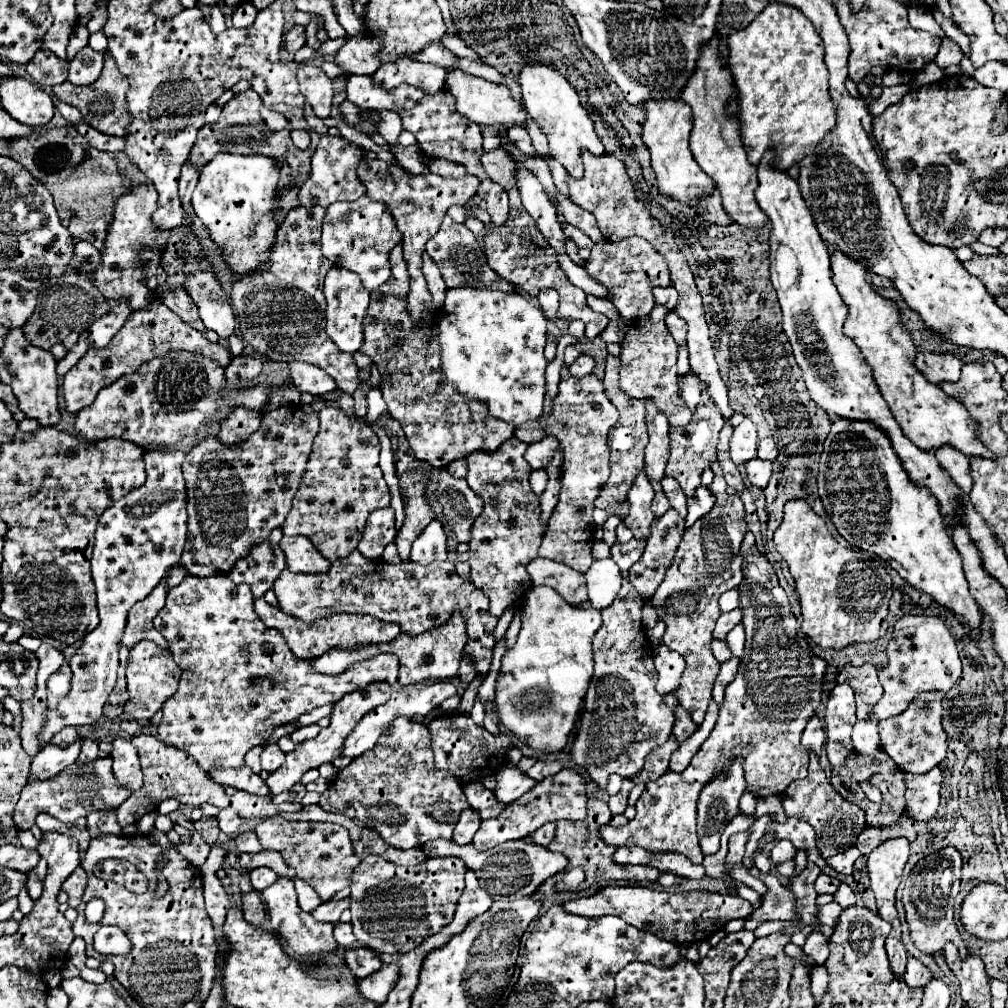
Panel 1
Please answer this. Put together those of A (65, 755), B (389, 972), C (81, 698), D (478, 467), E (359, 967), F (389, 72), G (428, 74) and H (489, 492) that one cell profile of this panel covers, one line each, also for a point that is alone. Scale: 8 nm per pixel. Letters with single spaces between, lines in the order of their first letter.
A
B
C
D H
E
F G

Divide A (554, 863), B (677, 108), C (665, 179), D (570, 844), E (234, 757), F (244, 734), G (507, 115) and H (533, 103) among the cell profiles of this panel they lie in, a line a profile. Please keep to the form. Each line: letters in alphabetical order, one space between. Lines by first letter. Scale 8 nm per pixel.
A
B C
D
E F
G
H

